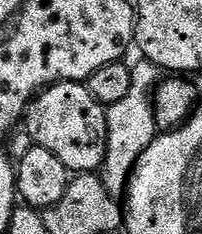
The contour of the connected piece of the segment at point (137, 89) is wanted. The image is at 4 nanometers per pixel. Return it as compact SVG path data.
M140 59L137 65L131 66L132 70L132 86L130 91L119 101L113 105L107 106L108 115L108 134L106 135L106 159L102 168L99 170L98 176L104 181L104 186L114 195L120 195L128 188L128 179L132 175L132 169L138 163L138 159L142 155L142 151L146 151L146 147L150 147L150 143L158 136L156 120L154 119L154 111L152 110L152 94L161 80L161 70L150 62Z

